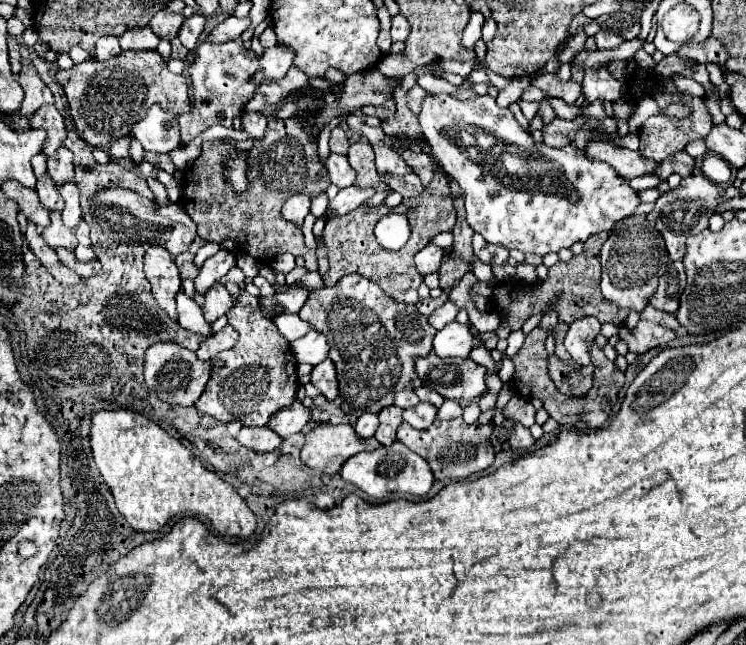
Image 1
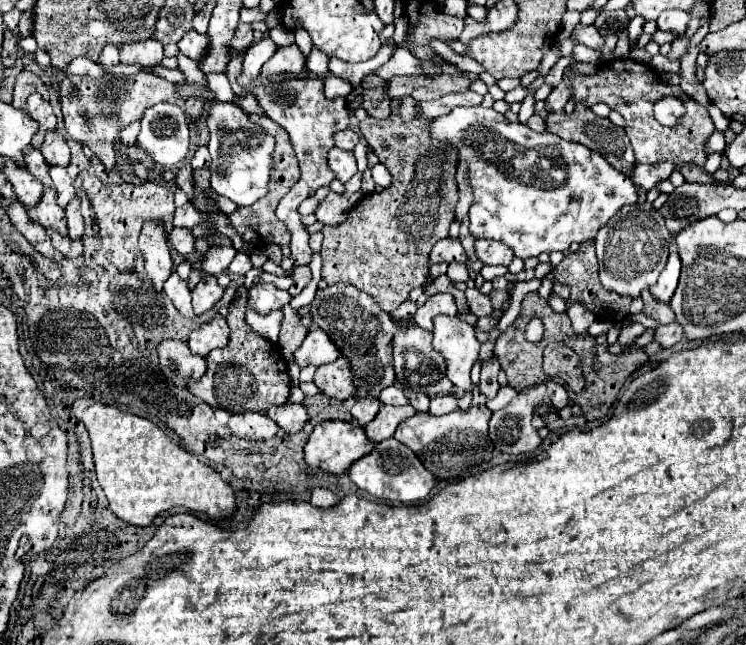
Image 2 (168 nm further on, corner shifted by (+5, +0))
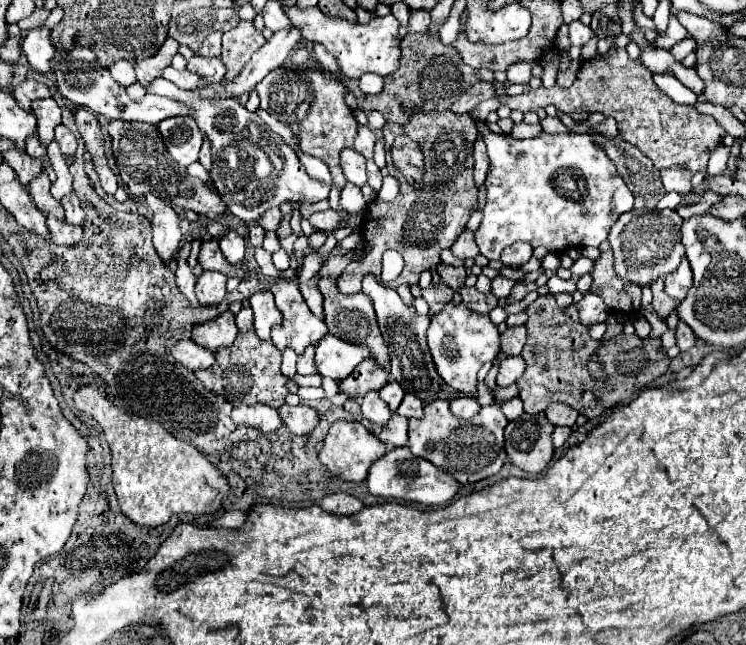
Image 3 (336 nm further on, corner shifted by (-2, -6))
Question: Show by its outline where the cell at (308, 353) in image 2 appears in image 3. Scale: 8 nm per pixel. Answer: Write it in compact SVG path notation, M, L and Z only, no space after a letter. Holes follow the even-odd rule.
M325 335L315 349L315 367L319 375L335 381L345 379L363 359L369 357L369 349L361 345L345 343L339 337Z

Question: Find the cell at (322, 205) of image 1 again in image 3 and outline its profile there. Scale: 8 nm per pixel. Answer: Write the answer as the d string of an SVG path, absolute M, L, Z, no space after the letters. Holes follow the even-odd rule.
M161 77L145 85L145 91L173 97L193 107L193 119L197 121L199 129L211 139L213 151L213 167L209 171L211 181L221 199L227 203L229 211L237 215L241 221L253 221L267 209L279 207L283 201L315 203L329 197L331 185L311 179L305 167L299 163L293 149L281 139L281 135L273 133L267 123L263 123L255 113L241 107L239 101L201 99L197 89L183 91L175 87L171 81Z

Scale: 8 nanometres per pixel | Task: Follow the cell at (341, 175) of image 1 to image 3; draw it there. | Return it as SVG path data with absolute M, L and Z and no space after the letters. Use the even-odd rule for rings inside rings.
M343 149L341 151L341 167L343 167L347 181L355 183L357 187L363 187L367 183L365 157L359 155L355 149Z

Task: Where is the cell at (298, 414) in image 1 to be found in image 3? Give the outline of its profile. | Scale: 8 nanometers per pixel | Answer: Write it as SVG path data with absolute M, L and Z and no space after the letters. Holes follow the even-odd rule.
M283 405L283 407L279 407L279 415L281 415L283 423L287 425L287 429L293 435L307 435L319 423L317 411L311 409L311 407L307 407L307 405L297 405L297 407Z

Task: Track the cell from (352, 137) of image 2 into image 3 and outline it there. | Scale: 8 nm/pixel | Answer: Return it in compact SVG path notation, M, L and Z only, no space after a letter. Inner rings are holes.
M359 127L353 149L357 153L361 153L365 159L371 159L373 157L373 145L375 145L375 133L369 127Z

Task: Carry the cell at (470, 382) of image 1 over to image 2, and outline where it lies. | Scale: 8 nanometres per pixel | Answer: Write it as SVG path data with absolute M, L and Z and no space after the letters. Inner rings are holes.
M402 321L402 325L398 325L398 331L392 337L392 359L394 359L396 383L400 383L402 389L424 393L428 397L446 395L454 391L450 379L446 379L446 365L442 357L438 357L438 353L434 353L430 345L430 333L420 329L414 321Z

